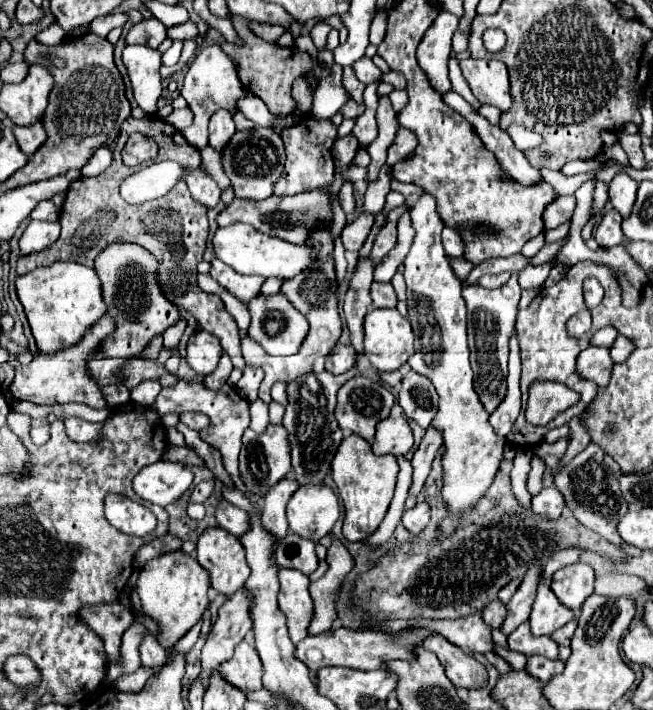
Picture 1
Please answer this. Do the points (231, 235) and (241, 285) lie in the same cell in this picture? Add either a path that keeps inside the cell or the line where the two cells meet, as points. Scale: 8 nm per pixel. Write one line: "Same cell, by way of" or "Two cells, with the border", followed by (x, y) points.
Two cells, with the border (216, 257), (221, 262), (227, 264), (227, 266), (231, 266), (239, 274), (259, 275), (266, 279)

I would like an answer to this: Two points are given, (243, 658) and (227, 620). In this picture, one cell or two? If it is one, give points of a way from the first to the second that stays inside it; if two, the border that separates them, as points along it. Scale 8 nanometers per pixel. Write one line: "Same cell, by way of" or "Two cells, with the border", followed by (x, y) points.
Two cells, with the border (212, 675), (212, 671), (220, 663), (232, 658), (235, 646), (244, 640)

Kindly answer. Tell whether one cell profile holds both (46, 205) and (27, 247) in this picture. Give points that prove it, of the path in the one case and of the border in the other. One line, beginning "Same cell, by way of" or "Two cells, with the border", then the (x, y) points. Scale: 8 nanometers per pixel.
Two cells, with the border (32, 219), (46, 221), (58, 220)

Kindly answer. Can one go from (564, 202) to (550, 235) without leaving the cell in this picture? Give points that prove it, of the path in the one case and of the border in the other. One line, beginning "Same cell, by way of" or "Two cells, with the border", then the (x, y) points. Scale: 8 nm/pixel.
Two cells, with the border (545, 230), (556, 229), (560, 225), (572, 219)

